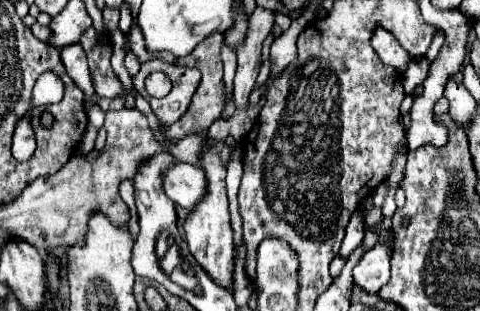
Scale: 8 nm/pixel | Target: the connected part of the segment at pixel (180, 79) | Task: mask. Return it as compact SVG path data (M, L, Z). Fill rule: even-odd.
M149 60L149 62L143 62L141 64L141 70L137 72L137 76L131 78L133 80L133 86L135 90L151 104L153 108L153 114L163 122L163 124L173 124L175 120L179 120L187 110L189 110L189 104L191 104L191 98L199 86L199 80L201 80L201 74L197 68L185 68L185 66L173 66L173 64L167 64L165 60ZM151 70L163 70L171 82L173 82L173 90L171 94L167 94L165 98L151 98L145 90L145 76L151 72Z

